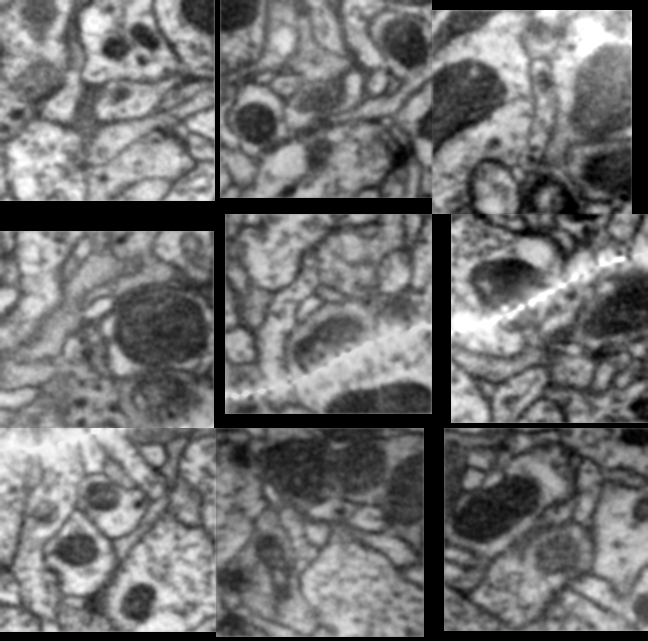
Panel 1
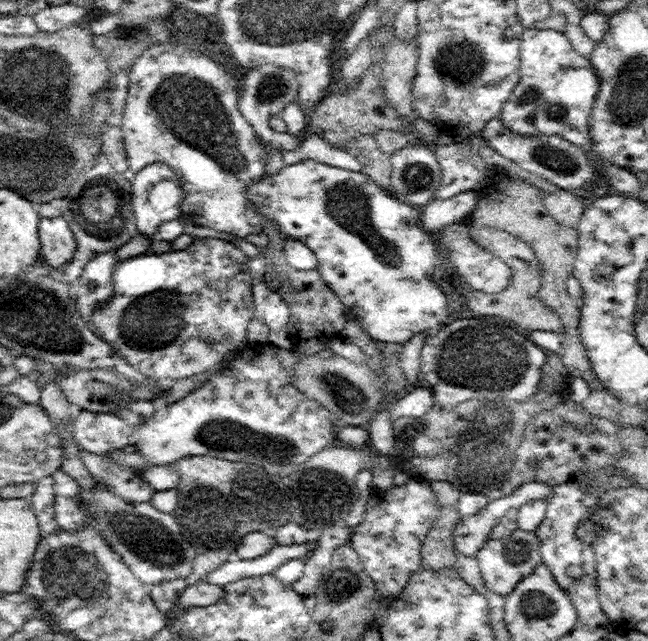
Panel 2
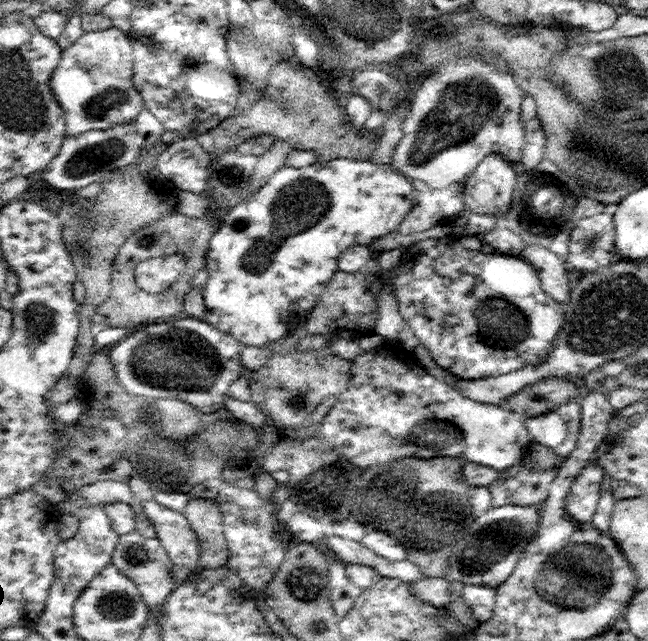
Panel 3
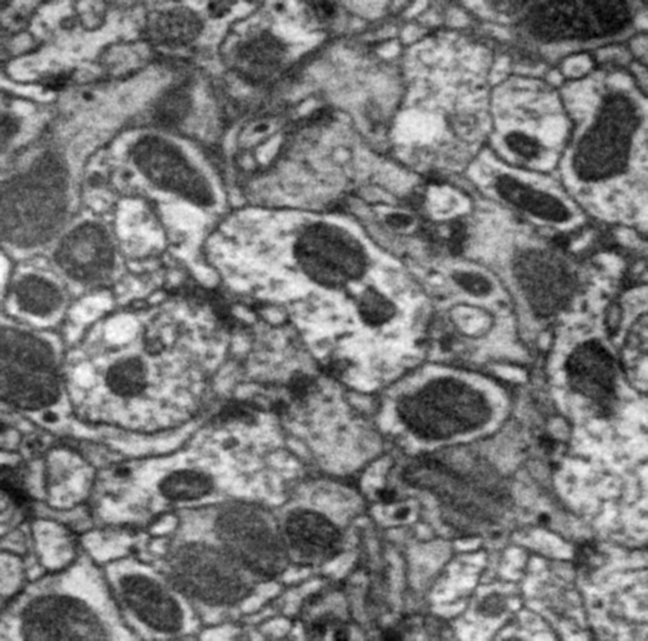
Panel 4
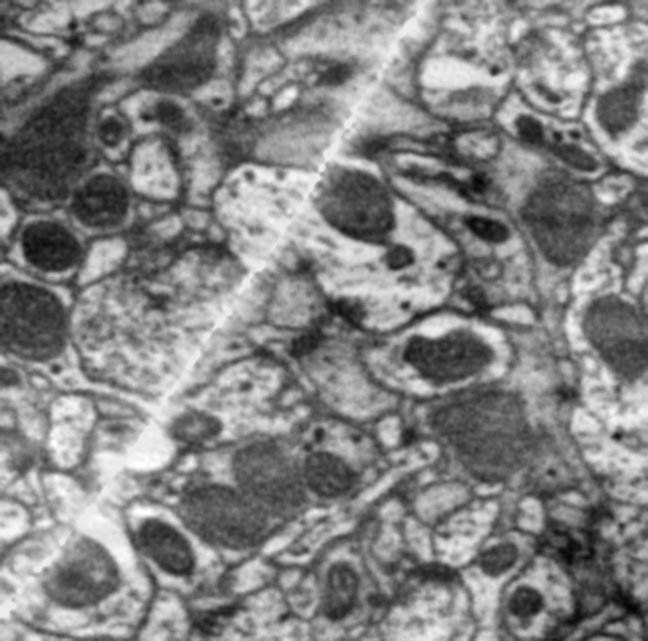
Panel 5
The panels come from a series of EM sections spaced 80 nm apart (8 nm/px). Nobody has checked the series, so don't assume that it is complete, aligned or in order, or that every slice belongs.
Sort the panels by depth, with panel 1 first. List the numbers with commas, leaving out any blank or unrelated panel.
1, 2, 3, 4, 5

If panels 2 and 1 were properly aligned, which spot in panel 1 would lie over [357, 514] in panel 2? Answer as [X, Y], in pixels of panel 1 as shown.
[260, 478]

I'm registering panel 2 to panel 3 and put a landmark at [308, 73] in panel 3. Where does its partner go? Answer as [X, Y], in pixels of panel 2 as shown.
[339, 73]

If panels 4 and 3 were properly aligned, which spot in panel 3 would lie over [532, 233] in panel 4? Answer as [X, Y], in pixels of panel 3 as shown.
[97, 189]

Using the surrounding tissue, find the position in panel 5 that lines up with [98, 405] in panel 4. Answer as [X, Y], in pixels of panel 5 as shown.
[108, 359]

